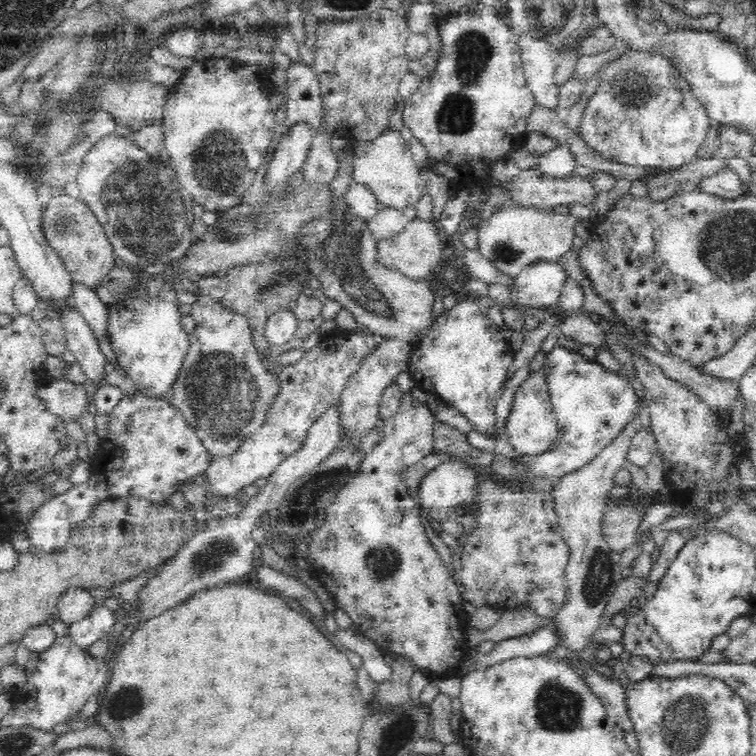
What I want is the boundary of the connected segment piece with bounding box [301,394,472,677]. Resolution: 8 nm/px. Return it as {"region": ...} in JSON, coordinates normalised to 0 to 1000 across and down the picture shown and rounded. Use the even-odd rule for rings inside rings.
{"region":[[[532,521],[532,532],[526,545],[522,546],[521,552],[505,558],[504,573],[507,581],[491,594],[491,598],[484,599],[481,614],[478,615],[478,623],[474,626],[474,630],[470,630],[471,632],[468,635],[463,635],[452,648],[447,648],[443,661],[429,672],[431,690],[414,704],[410,722],[407,722],[405,730],[405,741],[398,743],[427,772],[429,778],[440,790],[444,803],[452,804],[458,810],[462,821],[467,824],[472,836],[495,848],[508,865],[519,865],[521,862],[524,866],[537,869],[537,873],[542,873],[550,884],[566,886],[573,896],[585,896],[602,889],[607,878],[618,870],[622,854],[624,853],[619,851],[616,843],[618,831],[622,829],[622,816],[614,808],[614,799],[611,799],[614,791],[610,787],[607,775],[595,763],[593,754],[587,751],[587,746],[585,746],[585,741],[579,735],[579,730],[571,724],[563,708],[561,694],[557,692],[550,663],[546,661],[537,640],[529,631],[529,622],[534,622],[537,616],[558,610],[563,603],[574,599],[573,573],[575,560],[578,558],[575,554],[574,548],[566,541],[565,536],[556,533],[550,525],[542,521]]]}

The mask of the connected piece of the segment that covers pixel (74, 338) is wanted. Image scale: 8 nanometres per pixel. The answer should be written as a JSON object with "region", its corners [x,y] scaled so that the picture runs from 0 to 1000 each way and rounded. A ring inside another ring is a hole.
{"region":[[[62,405],[63,418],[71,418],[79,422],[82,431],[86,437],[86,443],[89,447],[89,460],[98,468],[98,476],[107,485],[107,489],[114,495],[122,505],[135,505],[138,497],[140,497],[140,480],[142,471],[132,463],[131,452],[124,442],[119,430],[114,427],[114,422],[95,406],[91,411],[85,411],[83,414],[77,414],[77,411],[70,413],[65,405]]]}

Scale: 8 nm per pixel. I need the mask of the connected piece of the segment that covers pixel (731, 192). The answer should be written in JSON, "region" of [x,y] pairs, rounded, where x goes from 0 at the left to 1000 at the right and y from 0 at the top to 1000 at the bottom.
{"region":[[[952,225],[942,233],[929,235],[921,249],[929,254],[939,254],[960,263],[972,263],[984,257],[992,257],[989,246],[992,242],[981,241],[974,228],[963,225]]]}

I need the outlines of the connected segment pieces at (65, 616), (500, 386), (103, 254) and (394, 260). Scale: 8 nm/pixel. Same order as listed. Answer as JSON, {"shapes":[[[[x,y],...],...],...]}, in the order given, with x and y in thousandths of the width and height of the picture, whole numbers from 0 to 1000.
{"shapes":[[[[98,775],[87,780],[78,791],[78,820],[89,827],[114,817],[124,804],[124,788],[116,783],[116,778]]],[[[607,398],[579,417],[561,446],[549,454],[538,491],[550,512],[577,521],[595,540],[603,541],[626,563],[626,569],[647,581],[657,581],[656,530],[669,511],[669,495],[677,484],[681,464],[673,459],[665,439],[632,407],[627,398]]],[[[71,259],[57,275],[56,284],[54,300],[60,306],[61,323],[78,336],[101,374],[114,377],[128,389],[128,381],[139,365],[149,358],[153,347],[151,327],[115,267],[93,259]]],[[[548,288],[525,312],[500,320],[500,344],[513,354],[524,354],[545,370],[569,369],[574,354],[593,337],[594,325],[579,295]]]]}

